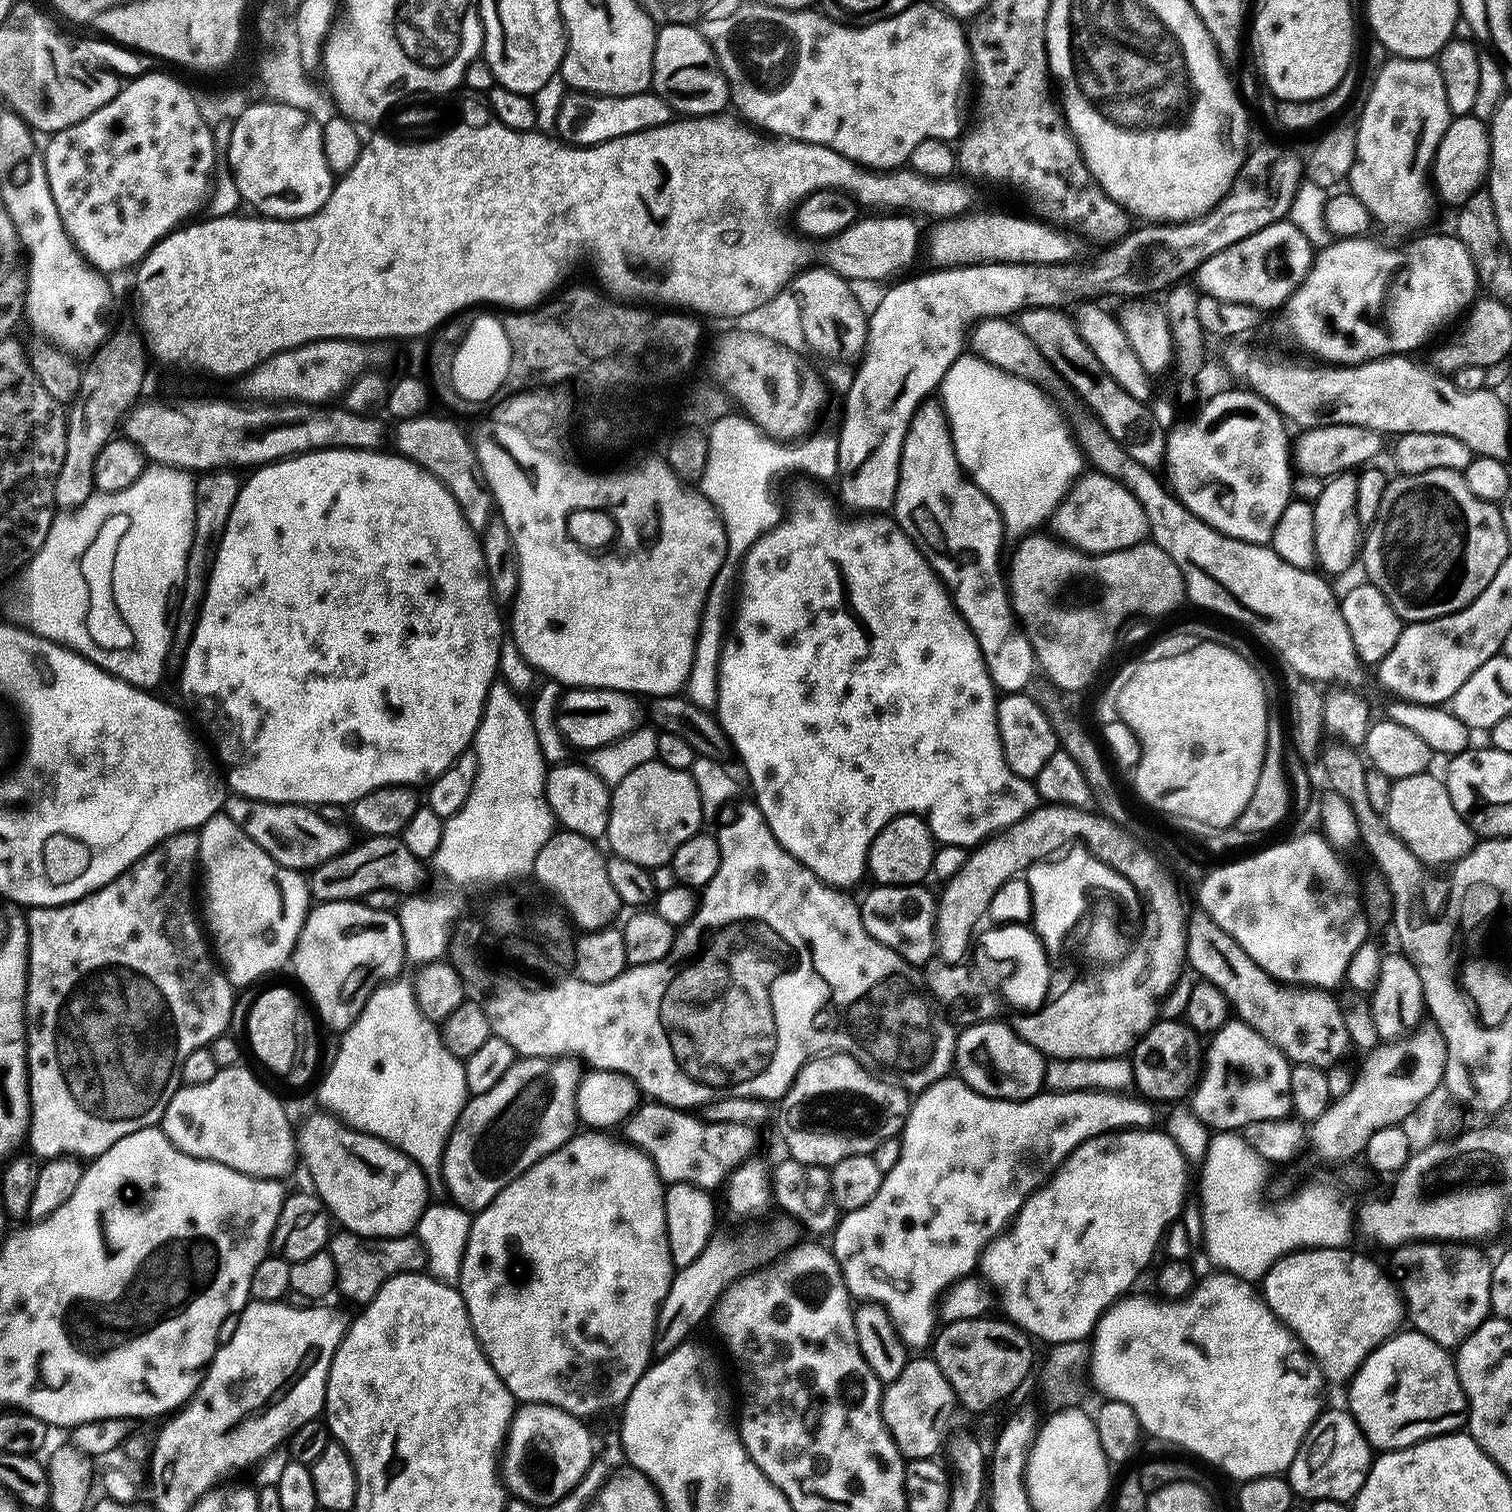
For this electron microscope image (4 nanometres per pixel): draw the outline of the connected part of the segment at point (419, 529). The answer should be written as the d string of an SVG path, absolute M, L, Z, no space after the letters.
M329 446L323 450L313 450L287 460L278 460L271 464L257 467L256 472L247 481L243 481L240 493L236 495L234 506L230 510L230 518L224 531L219 533L218 547L208 574L208 586L204 590L204 602L200 606L200 617L187 652L183 653L184 669L180 672L180 688L184 696L196 707L204 728L216 739L216 748L220 751L219 763L228 767L226 784L237 796L247 796L249 800L268 800L271 804L303 804L305 806L320 806L316 804L345 804L351 806L358 798L370 794L379 788L390 784L407 784L420 786L431 782L456 761L462 753L469 751L476 738L476 727L484 713L484 703L488 697L490 686L497 679L496 667L500 664L500 612L498 601L492 591L492 583L488 580L488 572L484 569L484 551L480 548L477 533L466 522L458 502L446 490L446 486L420 468L412 460L399 454L387 456L381 450L361 450L351 446Z

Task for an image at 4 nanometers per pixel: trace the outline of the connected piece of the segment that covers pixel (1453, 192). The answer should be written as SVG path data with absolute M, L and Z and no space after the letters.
M1471 114L1449 119L1448 129L1446 134L1442 134L1442 142L1436 151L1436 159L1432 162L1430 173L1439 199L1441 196L1446 203L1453 206L1471 200L1475 192L1481 191L1491 162L1492 137L1489 125Z

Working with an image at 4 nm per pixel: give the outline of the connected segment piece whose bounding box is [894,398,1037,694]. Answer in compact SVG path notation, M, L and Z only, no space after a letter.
M939 399L923 400L906 430L894 519L951 592L960 617L970 626L984 652L992 683L1004 694L1024 692L1037 658L1027 636L1018 630L1006 576L1000 573L1000 543L1006 537L1004 521L994 502L958 462L952 427Z

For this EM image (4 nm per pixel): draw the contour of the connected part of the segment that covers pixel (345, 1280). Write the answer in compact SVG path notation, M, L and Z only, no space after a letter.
M340 1230L329 1239L326 1251L336 1267L336 1288L357 1306L363 1306L378 1294L382 1285L398 1274L425 1271L428 1259L422 1242L415 1235L365 1238L356 1246L356 1233Z

